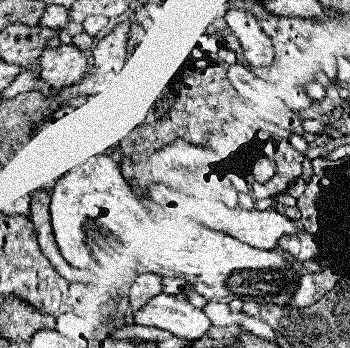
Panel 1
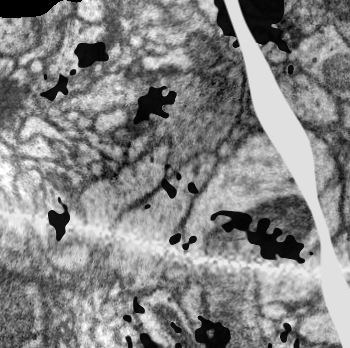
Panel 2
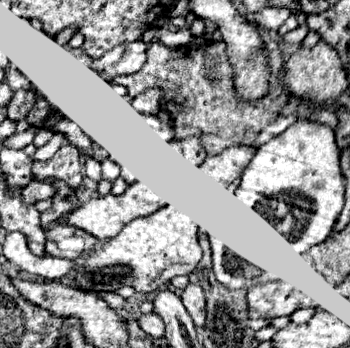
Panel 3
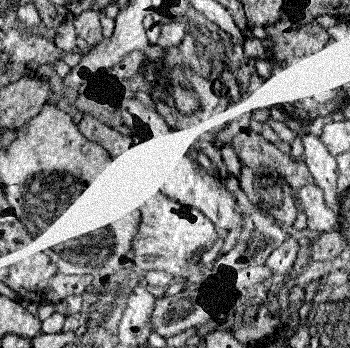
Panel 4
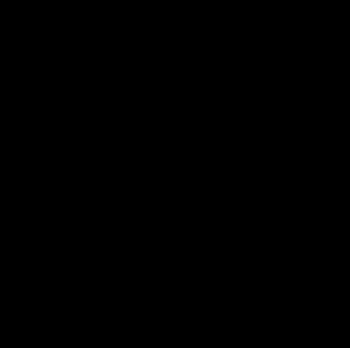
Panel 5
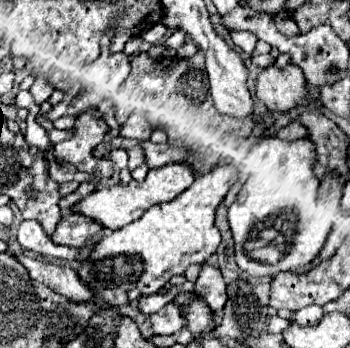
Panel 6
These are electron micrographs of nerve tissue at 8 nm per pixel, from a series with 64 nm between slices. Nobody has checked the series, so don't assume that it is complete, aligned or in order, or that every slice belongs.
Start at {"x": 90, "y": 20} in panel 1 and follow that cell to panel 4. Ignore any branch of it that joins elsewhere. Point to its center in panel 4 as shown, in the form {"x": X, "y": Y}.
{"x": 87, "y": 25}

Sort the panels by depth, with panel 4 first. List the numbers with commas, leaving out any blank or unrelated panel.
4, 2, 3, 6, 1

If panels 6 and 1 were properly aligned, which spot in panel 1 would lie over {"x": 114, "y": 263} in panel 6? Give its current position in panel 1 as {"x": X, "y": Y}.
{"x": 252, "y": 276}

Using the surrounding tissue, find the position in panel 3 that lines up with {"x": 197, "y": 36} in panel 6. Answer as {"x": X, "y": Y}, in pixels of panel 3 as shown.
{"x": 217, "y": 22}

